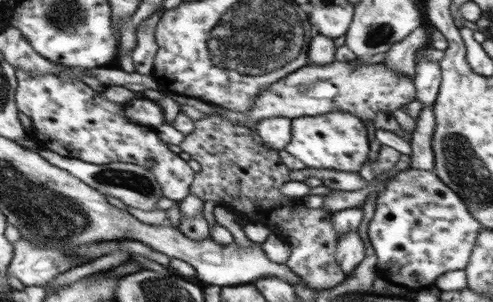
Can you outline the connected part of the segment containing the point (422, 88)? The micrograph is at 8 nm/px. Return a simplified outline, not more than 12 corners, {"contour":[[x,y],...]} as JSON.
{"contour":[[423,48],[413,78],[415,99],[424,108],[436,101],[441,83],[438,61]]}

